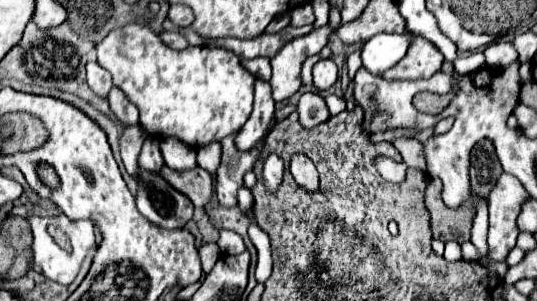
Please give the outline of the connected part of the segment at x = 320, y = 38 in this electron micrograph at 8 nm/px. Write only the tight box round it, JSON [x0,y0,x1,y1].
[271,26,331,102]

